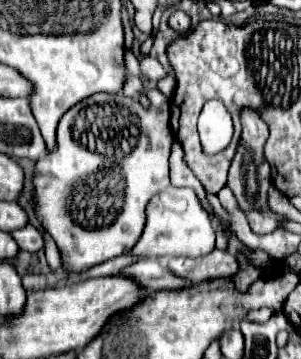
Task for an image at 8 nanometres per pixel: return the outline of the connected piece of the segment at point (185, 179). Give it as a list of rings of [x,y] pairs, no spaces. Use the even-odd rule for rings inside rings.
[[[174,142],[172,154],[170,154],[170,180],[172,180],[172,186],[186,186],[186,188],[192,188],[192,190],[196,192],[196,196],[198,196],[202,208],[210,214],[214,226],[218,224],[216,212],[214,212],[214,208],[210,206],[210,202],[206,200],[206,190],[202,188],[202,184],[198,182],[198,178],[192,174],[192,170],[190,170],[190,168],[184,164],[184,160],[182,160],[182,148],[180,148],[178,142]]]

